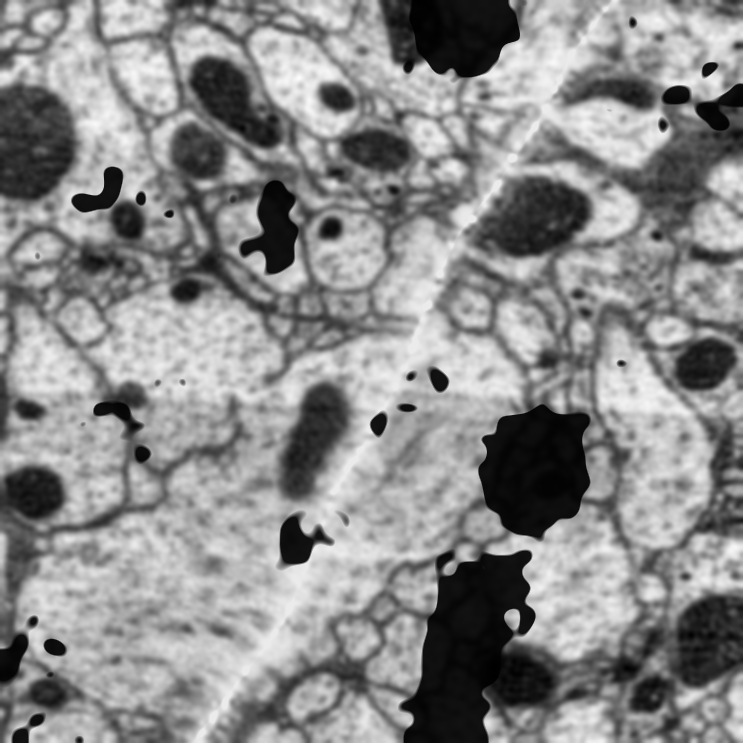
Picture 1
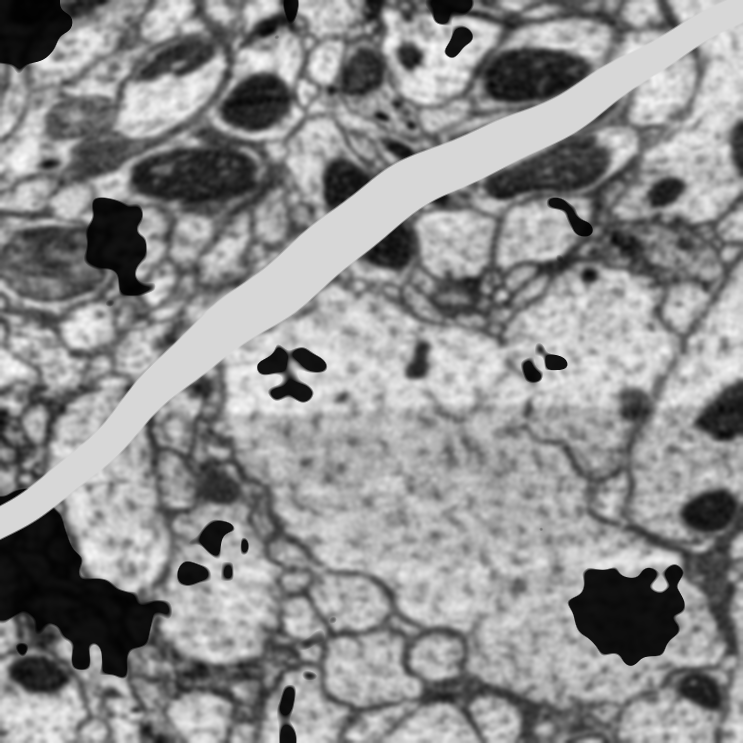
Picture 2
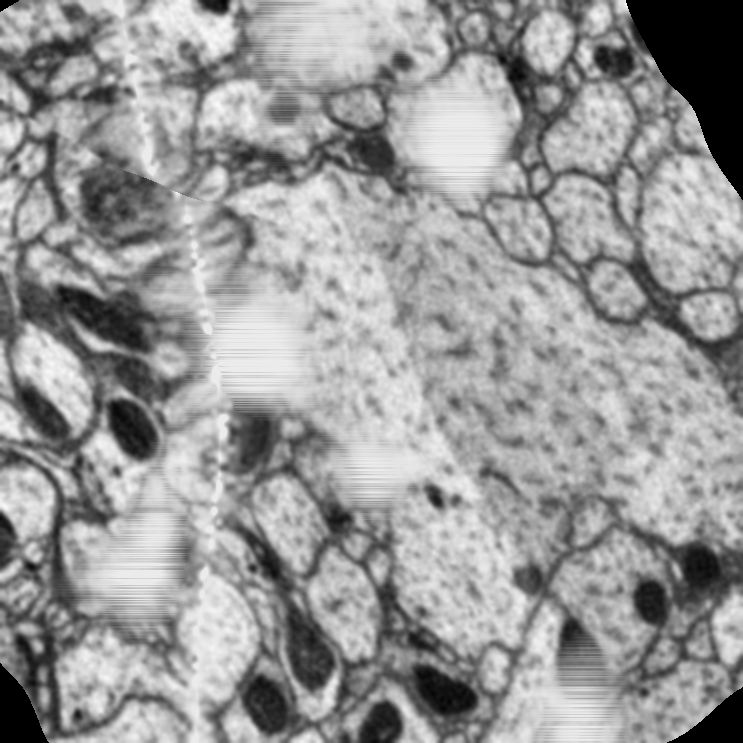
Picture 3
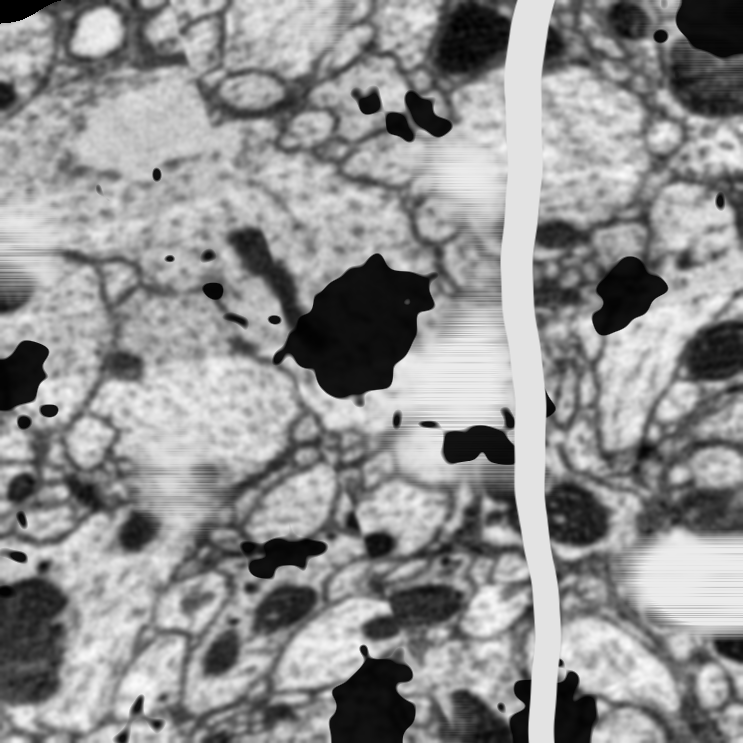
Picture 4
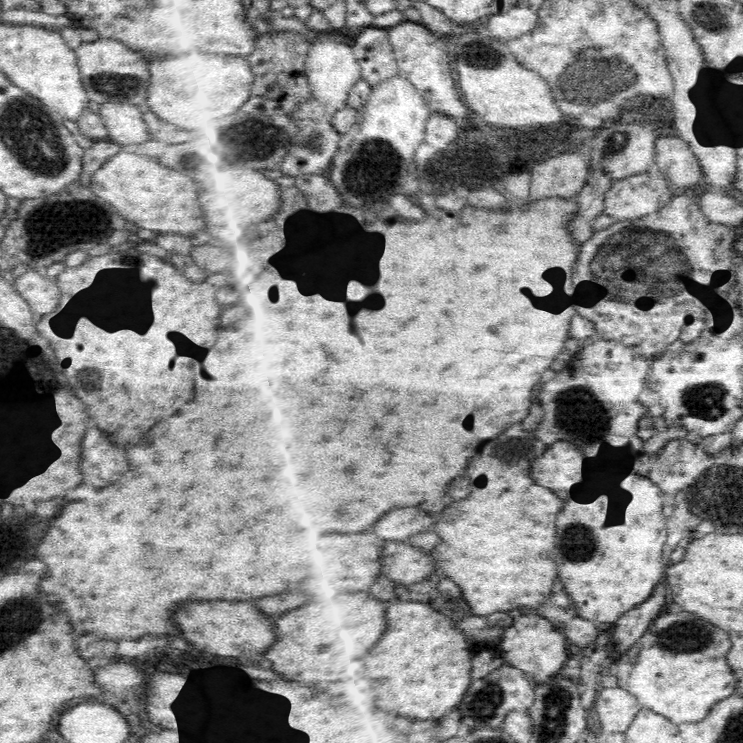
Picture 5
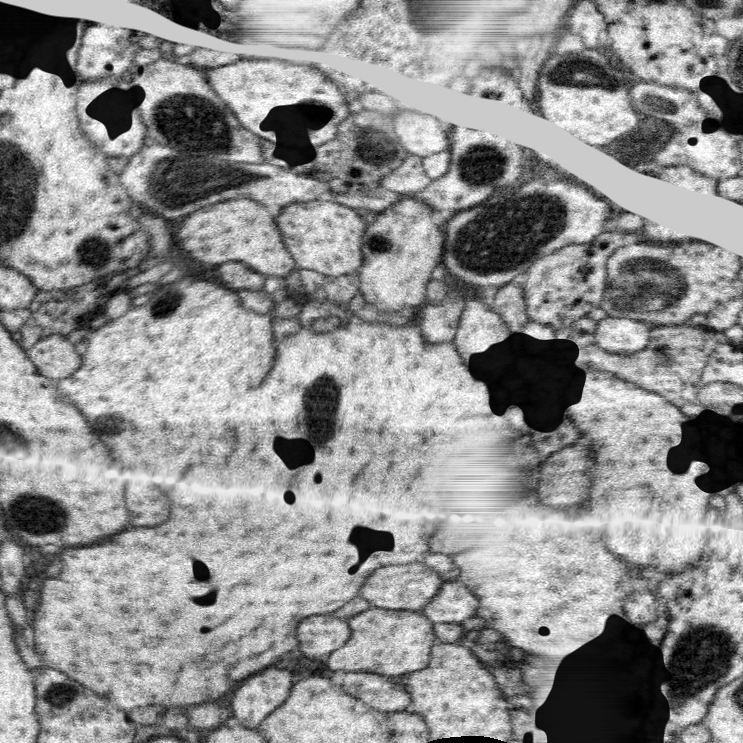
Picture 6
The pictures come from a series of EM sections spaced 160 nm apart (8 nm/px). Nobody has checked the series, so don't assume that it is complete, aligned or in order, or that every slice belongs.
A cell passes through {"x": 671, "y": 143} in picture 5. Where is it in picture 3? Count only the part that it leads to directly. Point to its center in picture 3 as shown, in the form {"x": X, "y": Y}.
{"x": 36, "y": 212}

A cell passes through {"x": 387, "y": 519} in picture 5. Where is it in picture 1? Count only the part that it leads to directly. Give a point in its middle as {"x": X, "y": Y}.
{"x": 485, "y": 524}

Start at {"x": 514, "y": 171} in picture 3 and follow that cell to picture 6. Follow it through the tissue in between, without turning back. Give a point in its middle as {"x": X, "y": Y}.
{"x": 454, "y": 605}

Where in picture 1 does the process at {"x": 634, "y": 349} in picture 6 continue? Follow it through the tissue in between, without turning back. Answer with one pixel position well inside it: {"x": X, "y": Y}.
{"x": 665, "y": 333}

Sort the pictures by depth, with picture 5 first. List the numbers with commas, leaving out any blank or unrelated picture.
5, 3, 2, 6, 1, 4

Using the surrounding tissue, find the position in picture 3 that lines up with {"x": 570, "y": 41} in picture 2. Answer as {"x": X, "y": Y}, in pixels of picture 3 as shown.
{"x": 246, "y": 724}

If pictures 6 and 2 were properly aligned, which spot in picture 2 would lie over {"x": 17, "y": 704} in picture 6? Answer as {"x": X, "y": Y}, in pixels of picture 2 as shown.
{"x": 732, "y": 709}

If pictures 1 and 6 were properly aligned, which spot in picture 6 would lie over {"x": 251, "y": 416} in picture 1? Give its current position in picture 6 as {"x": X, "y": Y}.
{"x": 263, "y": 435}

